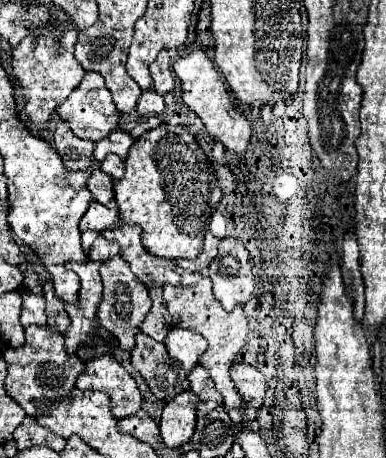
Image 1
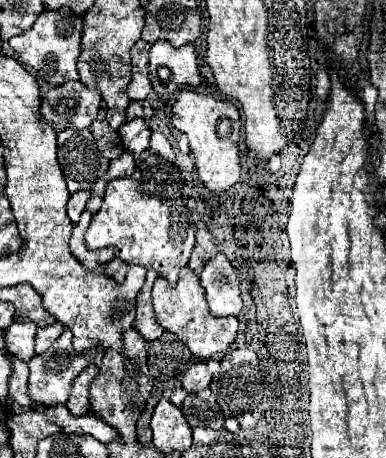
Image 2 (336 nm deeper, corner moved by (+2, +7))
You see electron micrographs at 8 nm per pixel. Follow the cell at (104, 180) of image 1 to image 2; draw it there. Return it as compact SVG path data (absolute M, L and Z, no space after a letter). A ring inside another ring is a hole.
M74 128L58 132L58 162L70 192L90 190L110 166L110 162L100 154L90 130Z

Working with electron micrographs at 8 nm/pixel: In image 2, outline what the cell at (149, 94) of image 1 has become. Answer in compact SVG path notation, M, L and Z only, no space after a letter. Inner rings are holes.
M142 100L142 102L130 102L130 106L126 108L126 120L134 120L134 118L150 118L154 114L152 106Z

